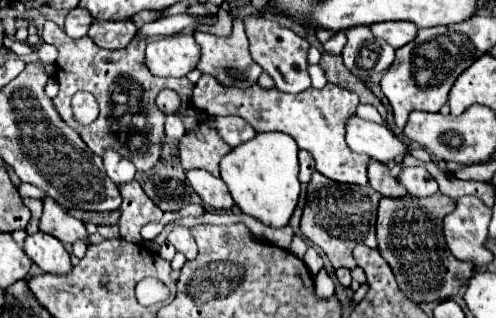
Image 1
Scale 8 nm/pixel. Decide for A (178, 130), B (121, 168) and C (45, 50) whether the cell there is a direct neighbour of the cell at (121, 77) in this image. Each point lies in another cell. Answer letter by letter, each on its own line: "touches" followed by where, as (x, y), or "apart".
A: touches (163, 126)
B: touches (122, 155)
C: touches (53, 46)

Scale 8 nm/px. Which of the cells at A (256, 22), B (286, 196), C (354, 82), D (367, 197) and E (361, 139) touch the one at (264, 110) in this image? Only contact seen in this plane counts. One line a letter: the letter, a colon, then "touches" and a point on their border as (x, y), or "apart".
A: touches (290, 92)
B: touches (281, 132)
C: touches (346, 88)
D: touches (347, 183)
E: touches (347, 143)

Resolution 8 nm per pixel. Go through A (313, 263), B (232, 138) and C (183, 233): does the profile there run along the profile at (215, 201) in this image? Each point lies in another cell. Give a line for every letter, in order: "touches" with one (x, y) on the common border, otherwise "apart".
A: apart
B: apart
C: apart

